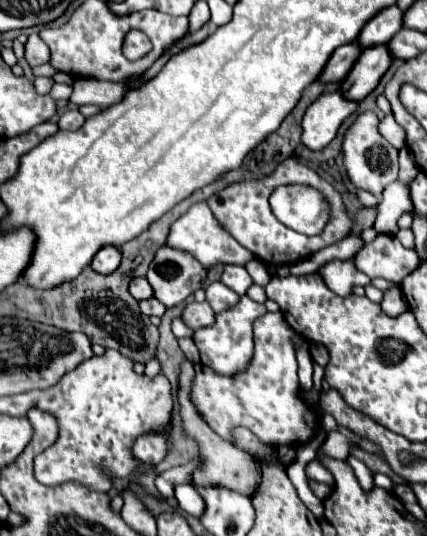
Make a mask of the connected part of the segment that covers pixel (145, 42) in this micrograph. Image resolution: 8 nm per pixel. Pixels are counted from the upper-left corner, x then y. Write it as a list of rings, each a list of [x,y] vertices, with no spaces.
[[[129,32],[123,42],[123,56],[127,60],[139,60],[151,50],[151,42],[141,32]]]

